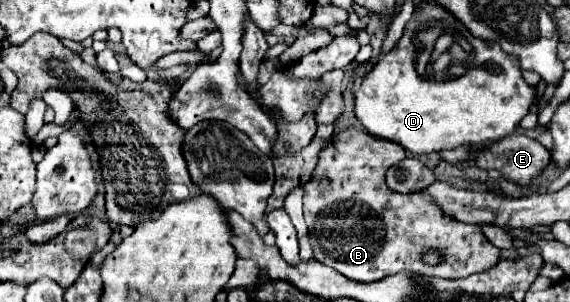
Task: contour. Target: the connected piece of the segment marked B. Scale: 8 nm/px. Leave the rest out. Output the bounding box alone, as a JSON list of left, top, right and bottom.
[303,128,499,282]

